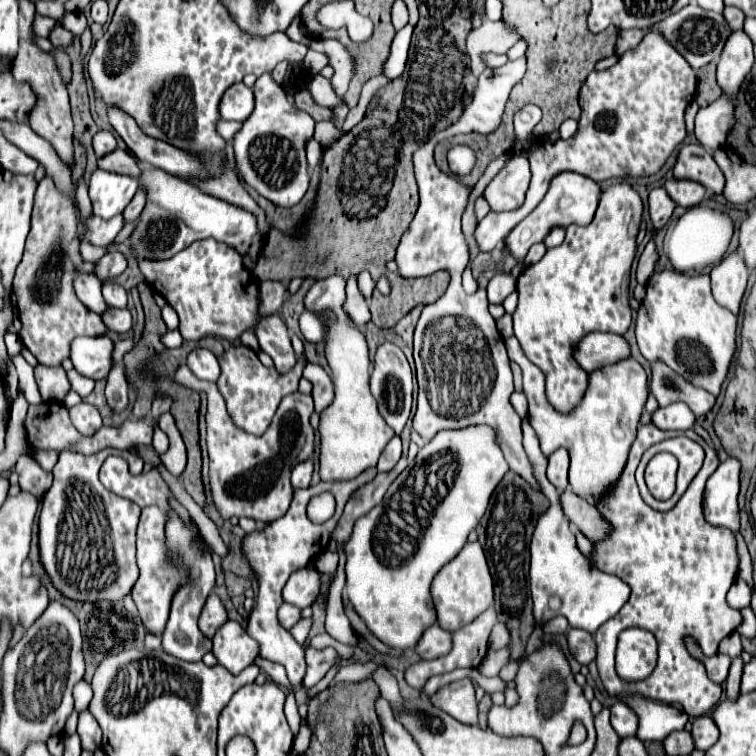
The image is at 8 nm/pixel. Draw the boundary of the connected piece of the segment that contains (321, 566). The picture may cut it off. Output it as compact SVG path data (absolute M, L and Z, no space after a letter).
M326 551L316 559L316 569L326 575L334 575L338 567L339 555L337 552Z

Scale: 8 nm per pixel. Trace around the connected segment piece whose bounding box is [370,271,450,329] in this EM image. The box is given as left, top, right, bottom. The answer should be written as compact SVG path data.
M438 271L428 277L418 279L392 279L392 295L384 297L382 293L374 291L370 301L370 313L376 327L390 329L394 327L412 307L426 305L438 301L450 283L448 271Z

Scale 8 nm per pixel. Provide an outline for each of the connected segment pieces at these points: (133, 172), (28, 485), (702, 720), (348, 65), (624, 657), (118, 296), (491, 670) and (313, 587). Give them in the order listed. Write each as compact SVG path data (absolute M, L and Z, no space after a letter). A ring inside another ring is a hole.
M116 149L116 151L108 153L106 157L98 159L98 167L112 171L112 173L130 175L130 177L140 179L140 167L138 167L136 159L128 151L122 151L122 149Z
M22 455L16 461L16 473L20 477L20 489L42 499L48 487L52 485L52 475L46 473L36 461L30 461L28 455Z
M702 715L702 717L694 719L692 735L694 735L696 747L702 749L702 751L708 751L718 741L720 731L718 731L718 727L716 727L716 723L710 715Z
M315 38L310 43L310 49L330 55L330 65L334 67L334 77L330 79L332 87L338 95L344 95L348 91L348 85L350 85L354 73L356 73L356 59L352 57L350 49L344 47L342 43L338 43L337 40L319 41Z
M632 627L618 639L616 671L626 683L636 683L652 675L658 659L658 643L650 631Z
M104 281L104 287L102 287L102 295L104 295L104 301L108 303L108 307L126 307L126 289L114 281Z
M498 649L498 651L488 651L488 655L484 657L484 663L480 663L480 671L486 677L496 677L498 671L510 661L510 649Z
M302 567L296 573L292 573L292 577L288 579L282 595L286 603L292 603L300 609L310 607L318 595L320 595L320 573L316 569L310 567Z

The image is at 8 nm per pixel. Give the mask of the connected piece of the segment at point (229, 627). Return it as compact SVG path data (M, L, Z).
M228 621L216 635L212 637L214 649L212 653L216 655L218 663L226 667L232 675L238 675L246 667L254 663L254 659L260 655L260 645L252 641L252 637L242 629L240 623Z

